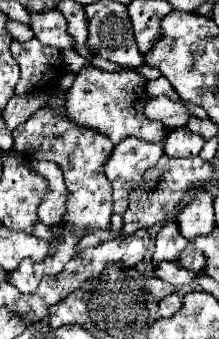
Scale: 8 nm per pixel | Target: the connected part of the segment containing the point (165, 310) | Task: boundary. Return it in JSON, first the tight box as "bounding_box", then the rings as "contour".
{"bounding_box":[159,294,181,318],"contour":[[[171,294],[171,296],[167,296],[167,298],[163,298],[161,302],[159,302],[159,316],[163,316],[163,318],[167,318],[167,316],[173,316],[179,308],[181,308],[181,296],[179,294]]]}

